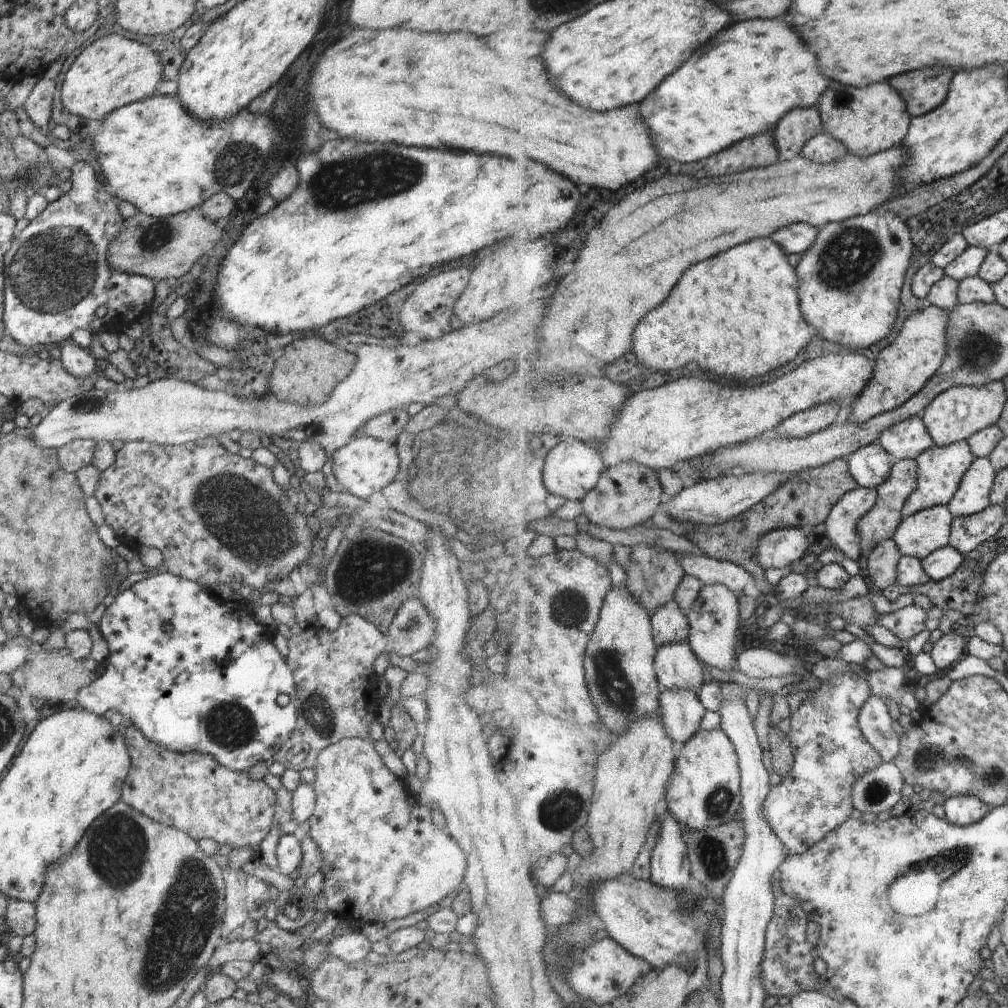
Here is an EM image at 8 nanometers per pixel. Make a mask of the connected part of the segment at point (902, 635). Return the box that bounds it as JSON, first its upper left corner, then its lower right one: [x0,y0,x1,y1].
[878,604,929,640]

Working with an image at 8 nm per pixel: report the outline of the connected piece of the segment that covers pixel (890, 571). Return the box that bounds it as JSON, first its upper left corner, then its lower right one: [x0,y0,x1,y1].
[868,538,903,590]

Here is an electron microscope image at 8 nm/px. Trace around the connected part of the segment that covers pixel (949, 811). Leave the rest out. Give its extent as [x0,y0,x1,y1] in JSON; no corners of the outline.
[944,794,993,826]

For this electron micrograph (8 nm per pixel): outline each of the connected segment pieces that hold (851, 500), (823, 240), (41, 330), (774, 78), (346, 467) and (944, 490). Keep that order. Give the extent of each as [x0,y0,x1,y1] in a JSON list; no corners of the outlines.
[[826,486,879,560],[797,212,916,348],[4,160,155,347],[644,20,832,162],[329,437,400,500],[904,441,977,520]]

